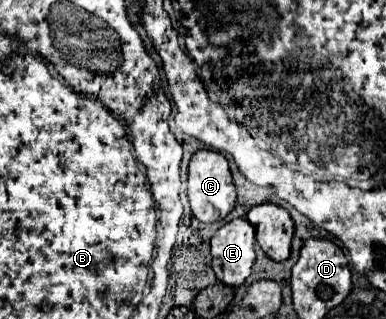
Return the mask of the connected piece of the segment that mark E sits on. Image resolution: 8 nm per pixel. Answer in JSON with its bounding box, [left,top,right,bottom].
[212,219,256,287]

